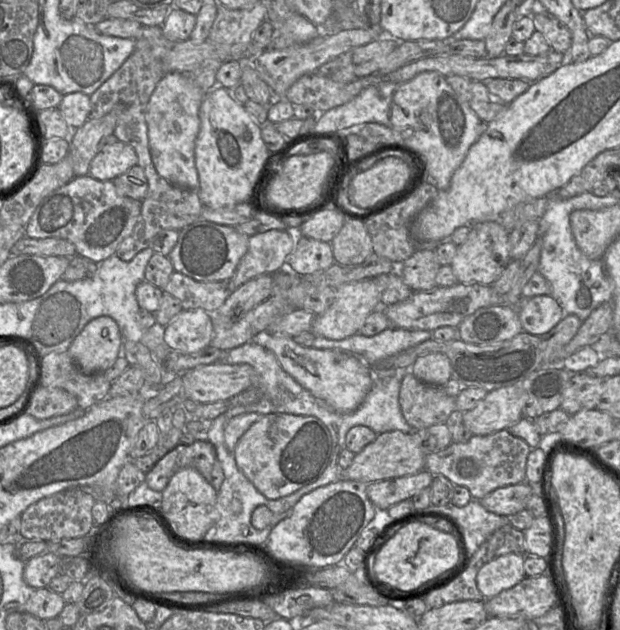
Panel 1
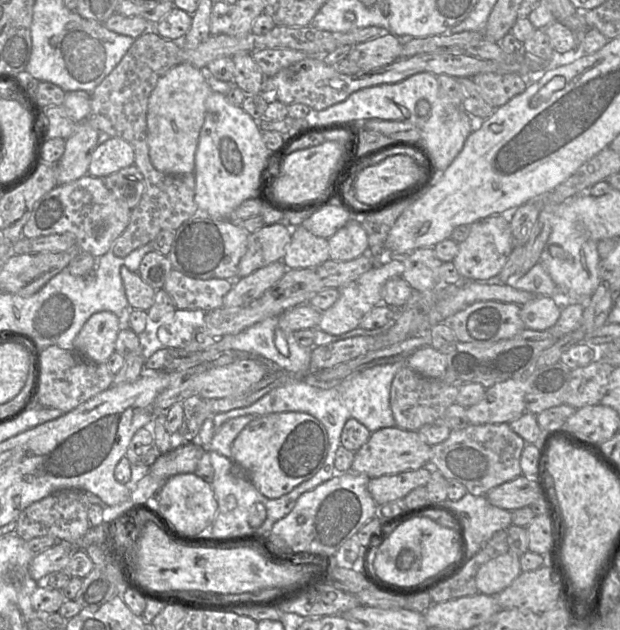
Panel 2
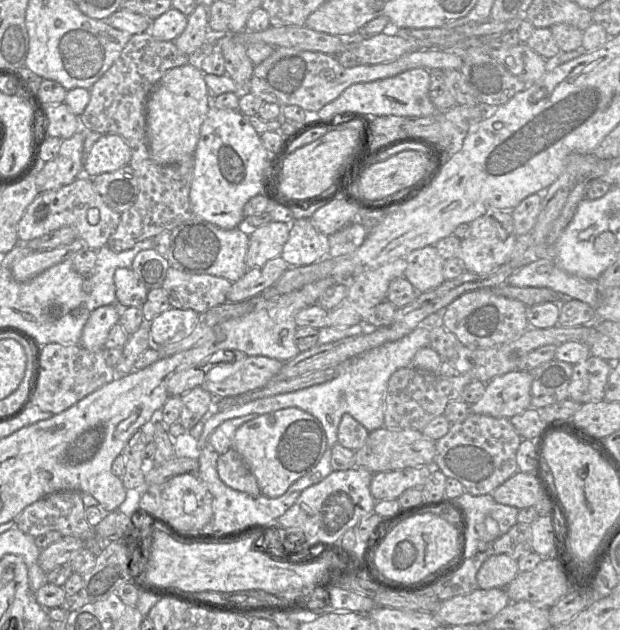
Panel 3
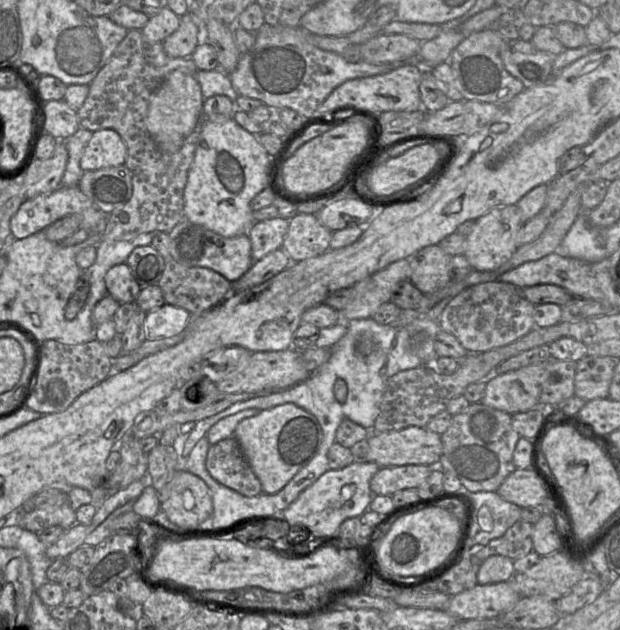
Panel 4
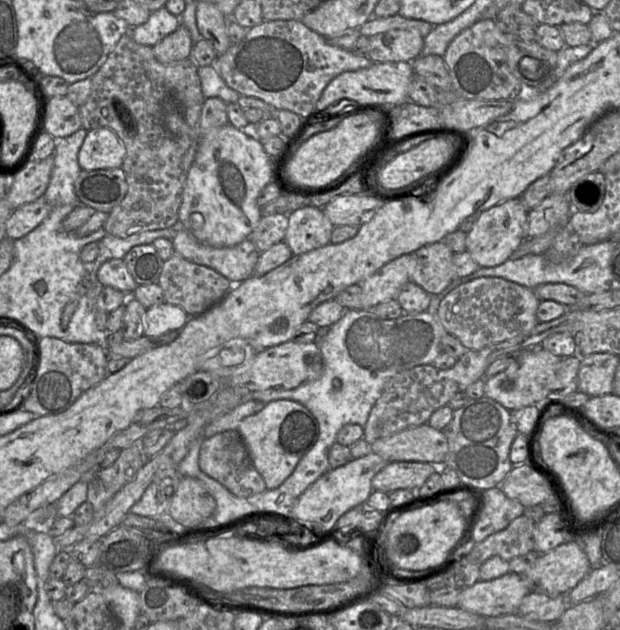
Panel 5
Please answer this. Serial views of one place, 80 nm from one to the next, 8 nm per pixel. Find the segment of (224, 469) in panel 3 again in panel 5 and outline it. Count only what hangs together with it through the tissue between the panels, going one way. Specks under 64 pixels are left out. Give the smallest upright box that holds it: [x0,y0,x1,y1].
[199,430,266,497]

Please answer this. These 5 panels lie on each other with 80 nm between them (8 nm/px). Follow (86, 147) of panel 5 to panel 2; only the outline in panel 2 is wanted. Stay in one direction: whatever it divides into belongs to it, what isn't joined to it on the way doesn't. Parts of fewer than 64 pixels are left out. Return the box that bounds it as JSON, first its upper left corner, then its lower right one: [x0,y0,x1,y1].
[88,137,135,178]

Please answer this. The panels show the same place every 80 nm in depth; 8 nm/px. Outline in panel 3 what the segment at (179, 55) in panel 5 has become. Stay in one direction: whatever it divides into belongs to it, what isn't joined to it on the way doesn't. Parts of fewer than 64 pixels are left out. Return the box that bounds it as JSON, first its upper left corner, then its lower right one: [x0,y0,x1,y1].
[173,3,210,55]

